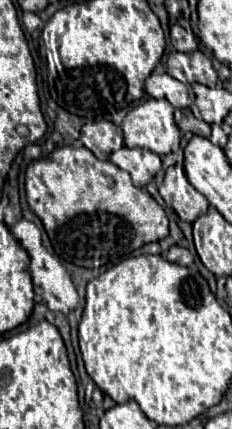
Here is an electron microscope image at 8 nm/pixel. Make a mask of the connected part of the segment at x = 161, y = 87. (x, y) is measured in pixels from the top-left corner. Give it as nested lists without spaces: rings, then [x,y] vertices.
[[[152,73],[146,79],[146,93],[154,99],[166,99],[170,101],[176,109],[188,107],[190,101],[190,89],[186,83],[180,83],[178,79],[170,77],[168,73]]]

